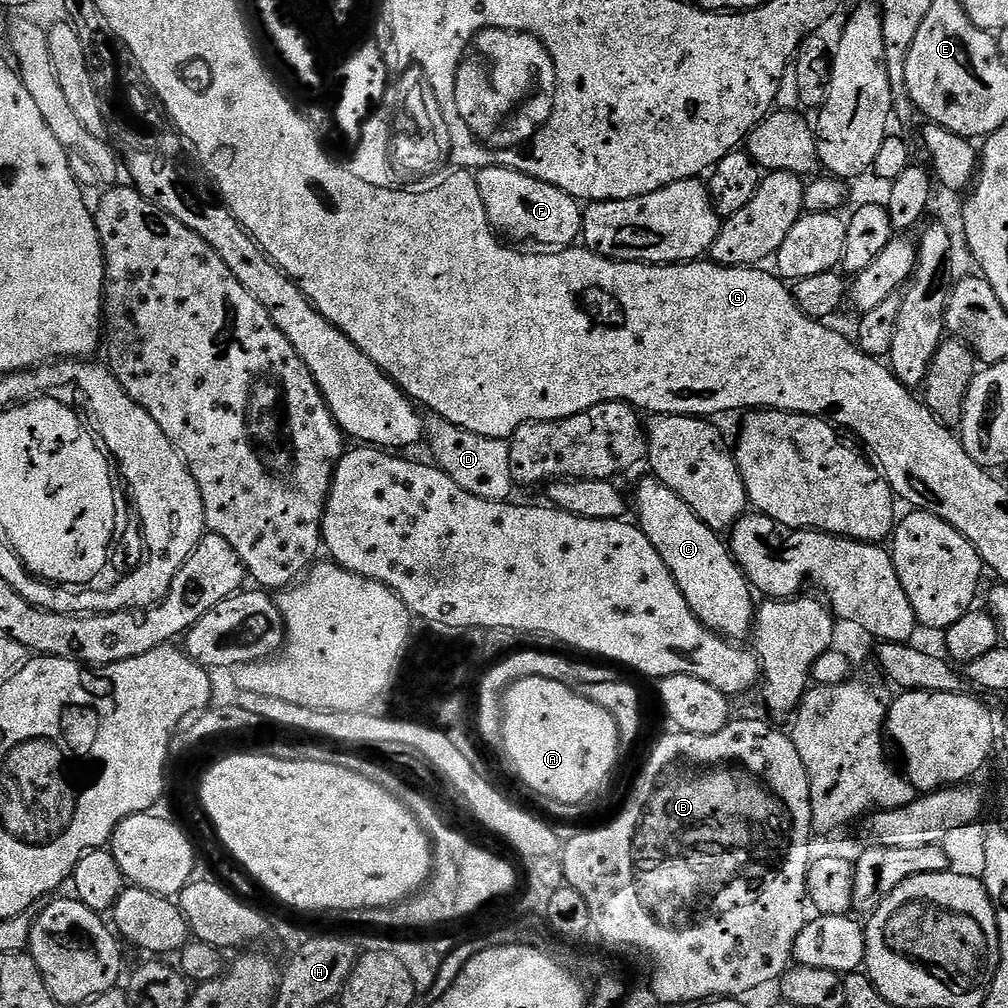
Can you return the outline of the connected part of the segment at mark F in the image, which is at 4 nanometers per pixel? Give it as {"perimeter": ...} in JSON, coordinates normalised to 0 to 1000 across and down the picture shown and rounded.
{"perimeter":[[[493,165],[475,168],[470,182],[474,185],[474,200],[480,205],[480,217],[493,231],[512,238],[529,238],[529,243],[544,248],[559,248],[576,237],[577,206],[565,192],[512,168]]]}

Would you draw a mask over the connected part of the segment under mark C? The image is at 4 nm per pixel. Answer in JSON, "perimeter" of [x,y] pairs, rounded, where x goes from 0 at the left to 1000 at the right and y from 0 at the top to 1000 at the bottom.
{"perimeter":[[[642,475],[631,484],[630,515],[633,517],[633,523],[641,530],[641,534],[645,534],[645,542],[653,546],[657,558],[661,558],[669,577],[673,577],[673,585],[677,585],[677,593],[681,593],[690,614],[703,627],[723,637],[737,636],[737,631],[741,627],[743,630],[748,623],[748,598],[746,599],[748,584],[727,554],[725,543],[719,537],[717,540],[712,529],[704,522],[700,522],[700,518],[696,518],[696,514],[692,514],[692,510],[688,510],[688,506],[685,506],[685,502],[681,502],[681,498],[673,494],[673,490],[669,490],[669,486],[661,483],[656,476]]]}

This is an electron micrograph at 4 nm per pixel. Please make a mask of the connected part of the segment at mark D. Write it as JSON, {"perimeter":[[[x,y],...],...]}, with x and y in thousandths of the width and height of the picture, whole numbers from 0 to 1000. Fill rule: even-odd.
{"perimeter":[[[429,411],[424,414],[422,420],[423,438],[427,440],[427,446],[431,452],[430,457],[434,463],[439,465],[442,471],[448,475],[452,481],[457,482],[463,489],[478,493],[479,496],[503,497],[510,477],[505,468],[505,439],[498,436],[484,436],[478,432],[462,428],[460,425],[452,424],[438,413]]]}

